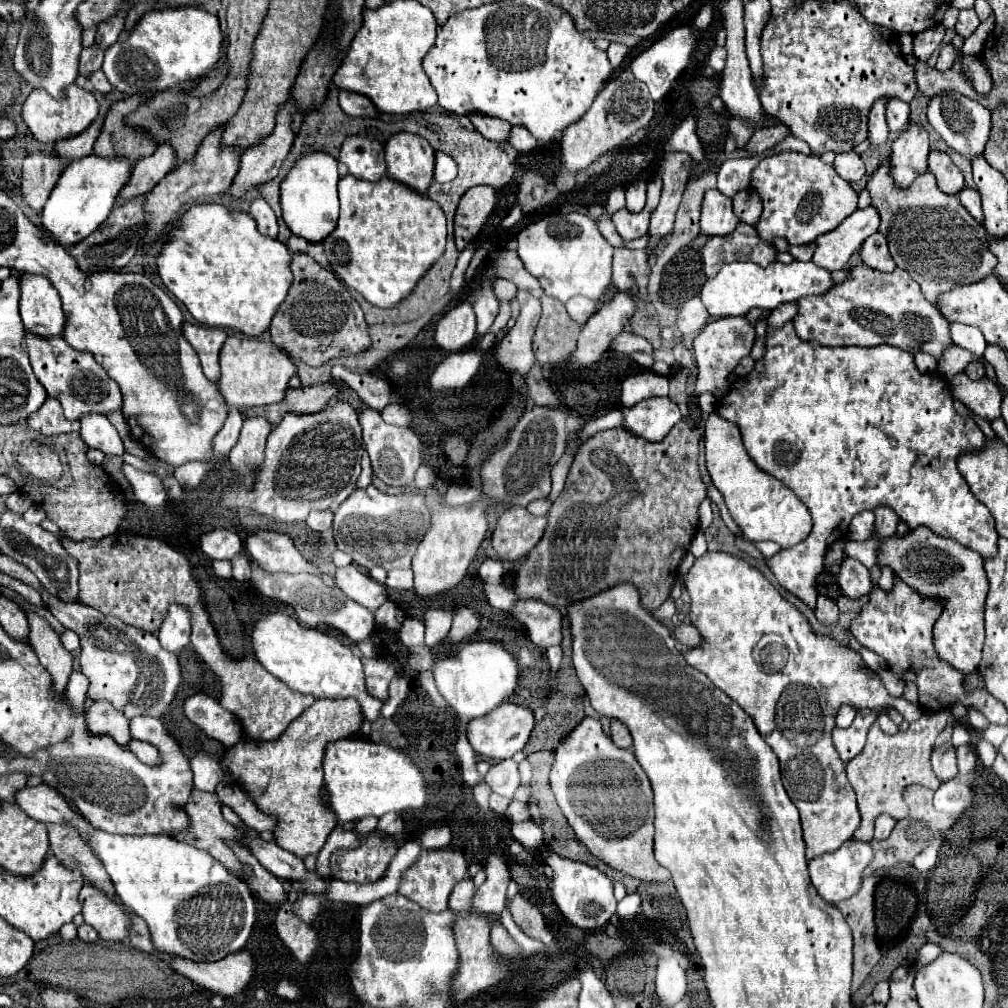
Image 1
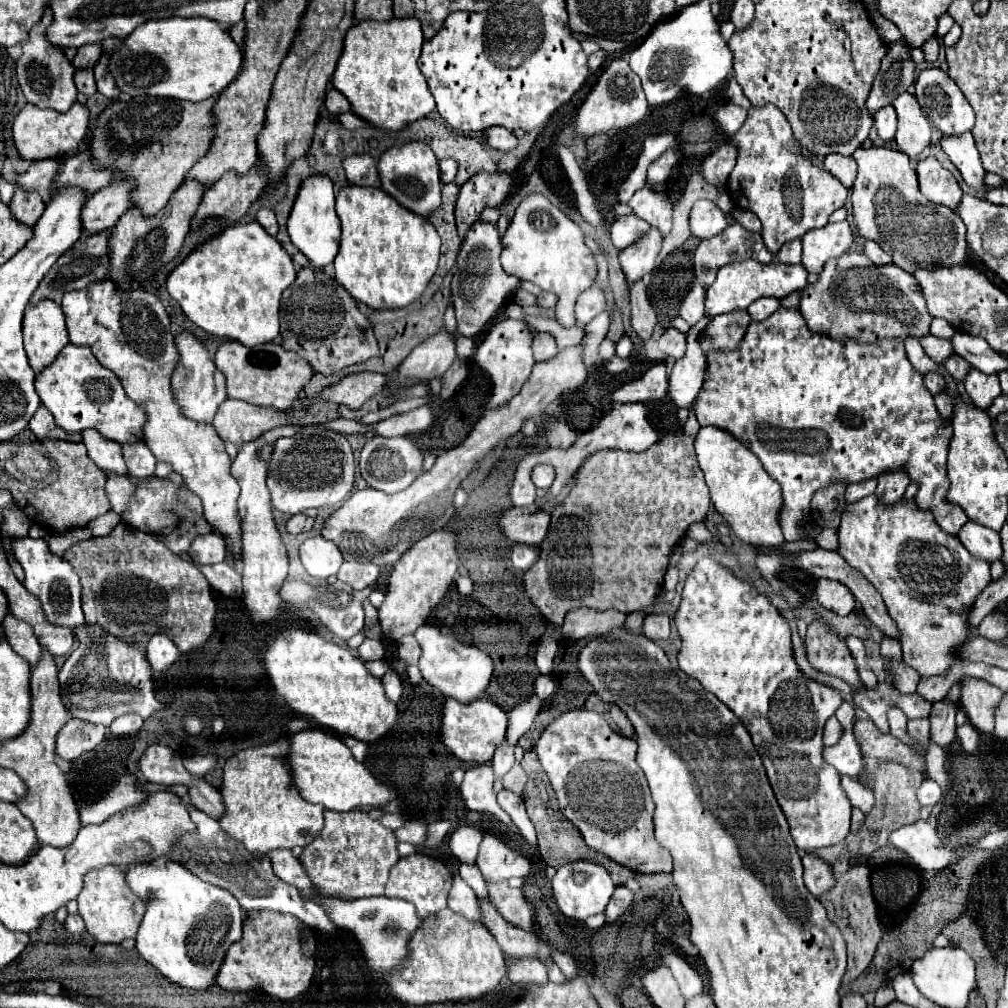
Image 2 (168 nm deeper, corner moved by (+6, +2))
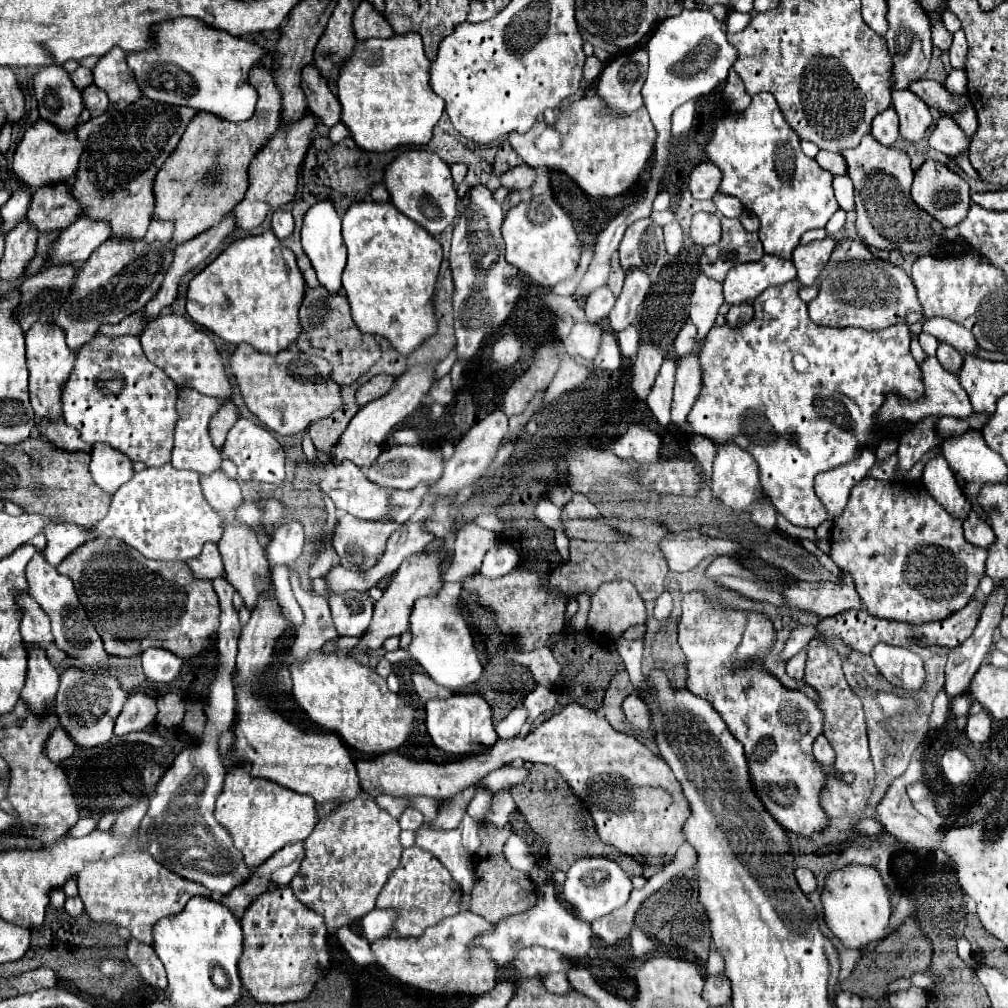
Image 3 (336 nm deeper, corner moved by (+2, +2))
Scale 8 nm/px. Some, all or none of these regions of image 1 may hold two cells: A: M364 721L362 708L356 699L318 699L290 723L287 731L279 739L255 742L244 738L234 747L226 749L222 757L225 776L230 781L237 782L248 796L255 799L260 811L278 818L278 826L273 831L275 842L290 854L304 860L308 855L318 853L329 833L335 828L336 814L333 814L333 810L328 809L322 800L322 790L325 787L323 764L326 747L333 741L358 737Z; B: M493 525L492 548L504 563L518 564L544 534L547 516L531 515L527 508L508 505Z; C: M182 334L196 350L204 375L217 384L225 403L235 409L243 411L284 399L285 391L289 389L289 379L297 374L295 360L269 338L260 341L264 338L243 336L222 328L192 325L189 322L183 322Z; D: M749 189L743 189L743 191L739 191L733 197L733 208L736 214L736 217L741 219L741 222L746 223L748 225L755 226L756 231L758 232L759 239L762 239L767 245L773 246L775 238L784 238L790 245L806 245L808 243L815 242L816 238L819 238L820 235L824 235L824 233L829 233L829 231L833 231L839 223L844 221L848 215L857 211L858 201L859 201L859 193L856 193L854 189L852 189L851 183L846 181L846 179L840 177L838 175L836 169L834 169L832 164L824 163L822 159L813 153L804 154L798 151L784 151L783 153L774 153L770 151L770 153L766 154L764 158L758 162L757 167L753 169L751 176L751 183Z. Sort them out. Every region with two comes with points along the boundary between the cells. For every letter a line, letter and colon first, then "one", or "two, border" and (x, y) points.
A: one
B: one
C: two, border (229, 333), (218, 352), (220, 372), (217, 383)
D: two, border (751, 187), (756, 189), (762, 203), (762, 210), (755, 222), (755, 226)

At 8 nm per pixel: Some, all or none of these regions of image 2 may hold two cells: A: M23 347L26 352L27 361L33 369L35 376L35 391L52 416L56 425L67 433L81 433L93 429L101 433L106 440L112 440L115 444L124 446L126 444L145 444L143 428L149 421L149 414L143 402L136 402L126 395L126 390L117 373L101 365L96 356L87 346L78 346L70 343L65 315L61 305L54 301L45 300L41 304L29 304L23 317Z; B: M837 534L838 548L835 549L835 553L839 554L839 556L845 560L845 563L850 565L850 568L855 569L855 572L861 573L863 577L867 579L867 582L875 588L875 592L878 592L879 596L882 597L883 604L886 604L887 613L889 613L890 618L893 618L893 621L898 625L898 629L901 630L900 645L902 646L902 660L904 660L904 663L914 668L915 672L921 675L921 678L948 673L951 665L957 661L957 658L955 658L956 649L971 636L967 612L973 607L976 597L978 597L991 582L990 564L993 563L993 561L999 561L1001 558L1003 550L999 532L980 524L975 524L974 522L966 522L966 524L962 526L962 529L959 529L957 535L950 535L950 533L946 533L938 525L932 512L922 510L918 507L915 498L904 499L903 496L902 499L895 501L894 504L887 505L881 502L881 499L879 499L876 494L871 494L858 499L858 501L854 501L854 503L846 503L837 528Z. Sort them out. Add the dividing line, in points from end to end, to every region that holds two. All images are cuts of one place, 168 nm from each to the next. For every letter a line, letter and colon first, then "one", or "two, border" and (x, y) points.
A: two, border (69, 342), (53, 362), (36, 375)
B: two, border (957, 535), (961, 544), (969, 552), (982, 557), (989, 564)

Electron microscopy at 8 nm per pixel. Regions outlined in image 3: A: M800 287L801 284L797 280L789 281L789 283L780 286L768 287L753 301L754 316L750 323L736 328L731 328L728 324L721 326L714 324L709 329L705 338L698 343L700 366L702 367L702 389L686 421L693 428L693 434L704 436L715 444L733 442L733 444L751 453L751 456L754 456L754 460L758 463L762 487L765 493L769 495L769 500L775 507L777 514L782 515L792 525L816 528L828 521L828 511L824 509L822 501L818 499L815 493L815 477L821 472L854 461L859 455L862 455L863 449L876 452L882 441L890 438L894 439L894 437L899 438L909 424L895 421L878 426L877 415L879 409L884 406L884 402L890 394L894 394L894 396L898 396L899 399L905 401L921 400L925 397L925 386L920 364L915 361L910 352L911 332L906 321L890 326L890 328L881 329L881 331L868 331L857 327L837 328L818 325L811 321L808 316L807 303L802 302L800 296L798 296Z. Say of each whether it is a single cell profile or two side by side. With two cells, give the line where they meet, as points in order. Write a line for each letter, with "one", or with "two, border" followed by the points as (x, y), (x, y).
A: one

